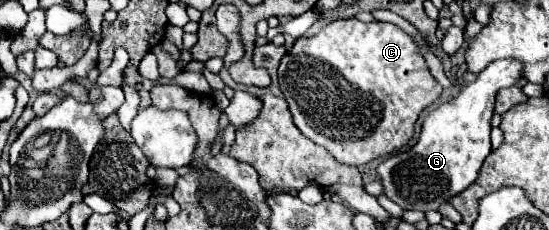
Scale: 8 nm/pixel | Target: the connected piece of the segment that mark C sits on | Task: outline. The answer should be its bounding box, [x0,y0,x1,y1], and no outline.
[278,17,442,167]

